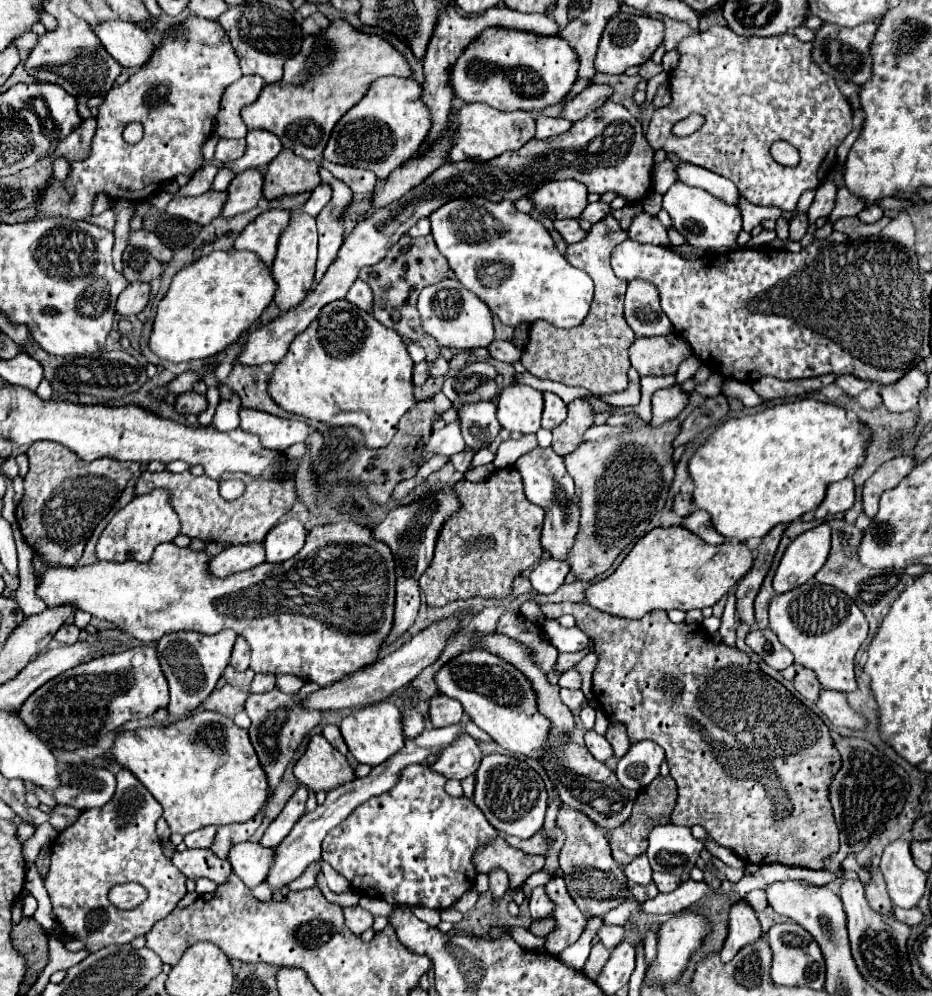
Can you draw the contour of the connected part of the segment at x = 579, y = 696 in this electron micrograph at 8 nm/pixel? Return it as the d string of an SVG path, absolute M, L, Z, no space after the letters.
M562 688L562 690L560 690L560 698L562 698L562 702L564 702L570 710L574 710L574 708L578 708L578 706L582 704L584 694L582 694L582 690L566 690L566 688Z

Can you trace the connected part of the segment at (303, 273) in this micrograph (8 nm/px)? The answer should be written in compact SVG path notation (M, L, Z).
M302 210L290 212L290 224L284 228L278 240L278 254L272 264L272 276L276 280L276 304L280 310L290 310L298 306L314 280L314 268L316 268L316 248L318 248L318 232L316 232L316 218L304 214Z

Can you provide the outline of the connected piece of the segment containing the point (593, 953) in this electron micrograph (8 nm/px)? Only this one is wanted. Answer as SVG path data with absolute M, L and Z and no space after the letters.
M594 942L594 944L592 944L592 950L590 950L590 956L588 956L588 960L586 960L584 968L582 968L584 974L586 974L590 980L596 980L598 974L602 972L602 968L604 968L604 964L608 962L608 956L610 956L610 950L604 948L604 944Z

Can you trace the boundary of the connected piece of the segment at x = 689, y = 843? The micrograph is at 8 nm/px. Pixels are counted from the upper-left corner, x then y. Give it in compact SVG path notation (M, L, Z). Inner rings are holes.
M660 824L650 832L646 856L652 870L676 876L690 874L704 850L704 842L696 840L686 826Z

